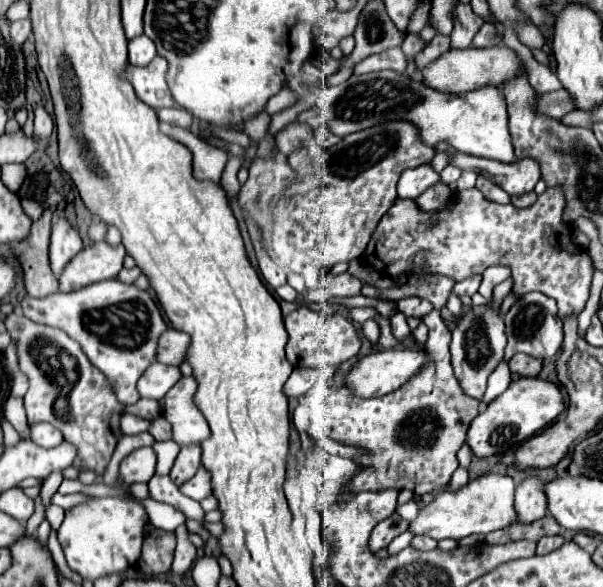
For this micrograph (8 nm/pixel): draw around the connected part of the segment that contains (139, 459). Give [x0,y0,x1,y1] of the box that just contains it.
[120,446,156,484]

